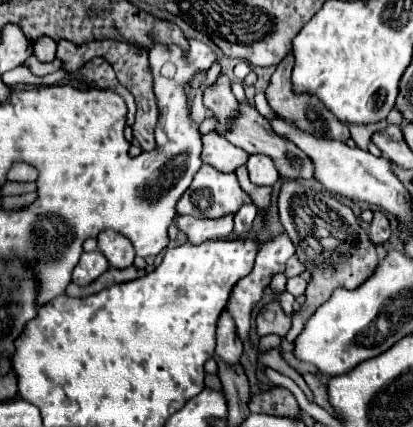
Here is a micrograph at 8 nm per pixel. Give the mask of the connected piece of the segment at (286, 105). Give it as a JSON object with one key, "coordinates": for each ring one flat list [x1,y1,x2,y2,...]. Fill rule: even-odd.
{"coordinates":[[288,52,288,56,276,66,276,72,272,74,272,80,266,88,266,100,270,104,270,108,276,114,282,114,282,118,290,118,294,120,302,130,314,134,314,136,328,136,334,140,348,140,350,132,348,126,344,122,340,122,338,118,334,118,334,114,330,114,330,110,318,100,318,96,314,94,296,94,292,90,292,82,290,82,290,74,292,74,292,66,294,66,294,56,292,52]]}

